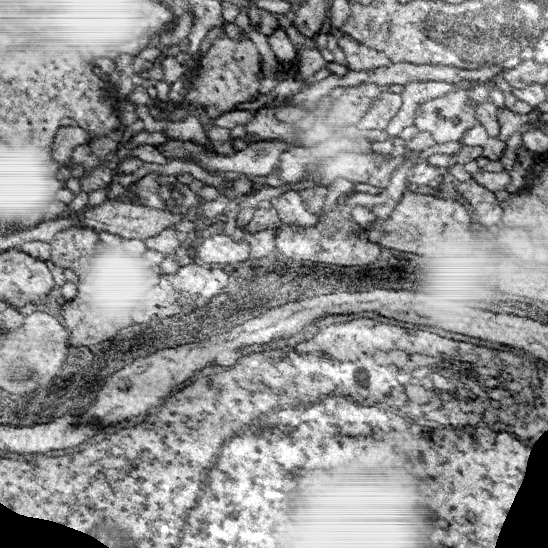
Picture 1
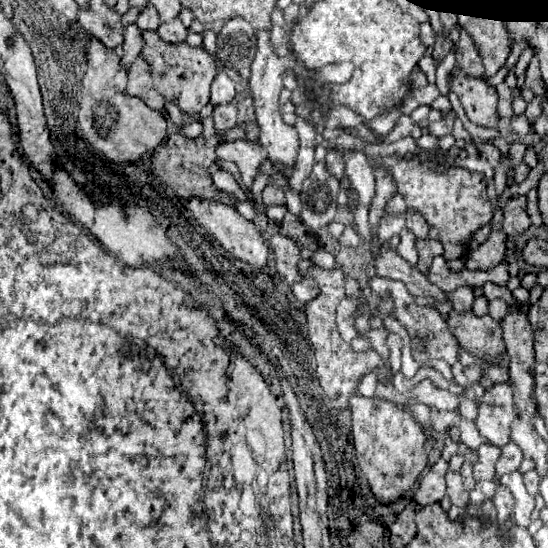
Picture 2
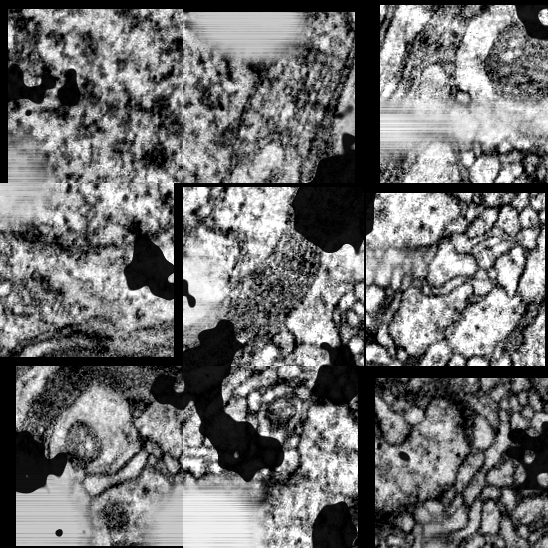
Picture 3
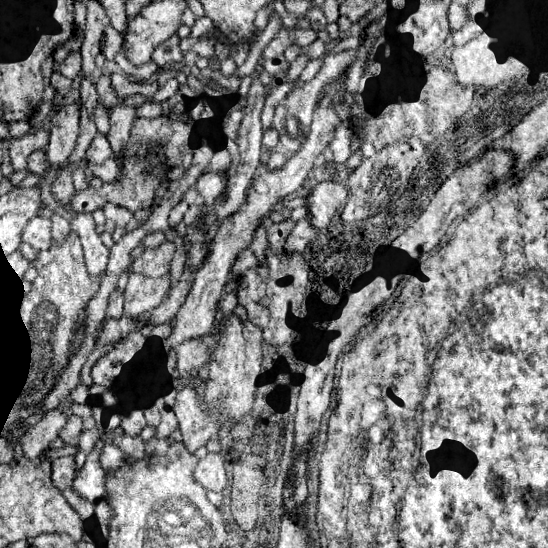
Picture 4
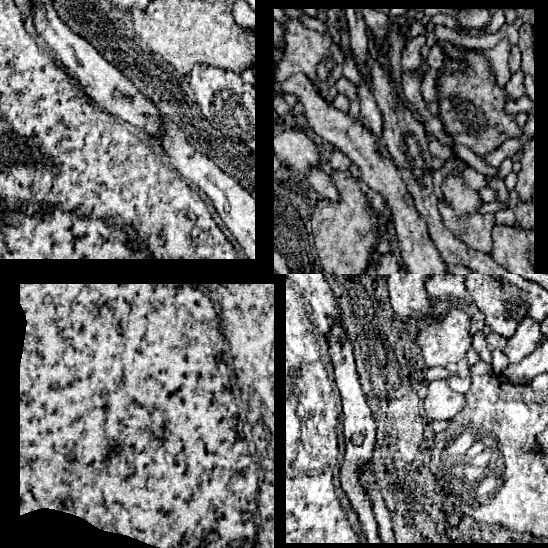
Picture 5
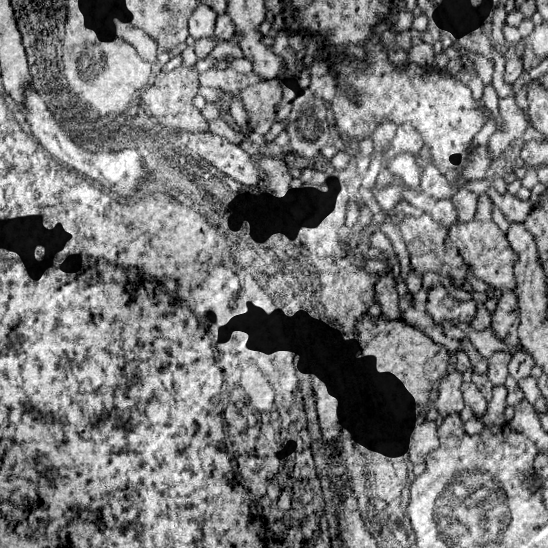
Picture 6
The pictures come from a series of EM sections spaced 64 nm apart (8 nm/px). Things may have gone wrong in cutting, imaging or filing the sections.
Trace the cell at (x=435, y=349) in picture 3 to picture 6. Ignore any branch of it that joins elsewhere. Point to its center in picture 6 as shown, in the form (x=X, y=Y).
(x=442, y=211)

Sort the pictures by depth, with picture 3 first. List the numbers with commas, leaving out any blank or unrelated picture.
3, 6, 2, 1, 4, 5

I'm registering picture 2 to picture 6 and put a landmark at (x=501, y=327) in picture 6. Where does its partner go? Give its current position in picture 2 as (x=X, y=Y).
(x=490, y=422)

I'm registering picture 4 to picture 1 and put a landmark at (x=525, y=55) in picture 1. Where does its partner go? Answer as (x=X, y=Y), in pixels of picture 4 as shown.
(x=37, y=412)

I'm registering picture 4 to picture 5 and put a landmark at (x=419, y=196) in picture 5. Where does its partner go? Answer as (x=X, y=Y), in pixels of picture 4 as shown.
(x=198, y=254)

